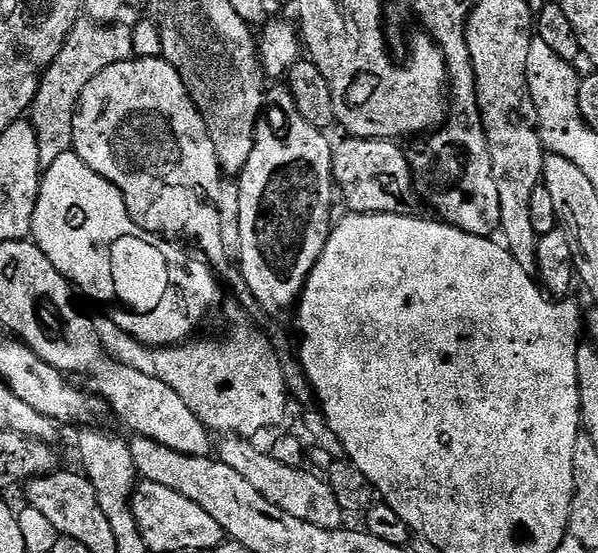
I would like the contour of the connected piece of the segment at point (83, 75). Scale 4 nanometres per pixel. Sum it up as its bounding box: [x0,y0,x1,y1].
[31,22,134,166]

